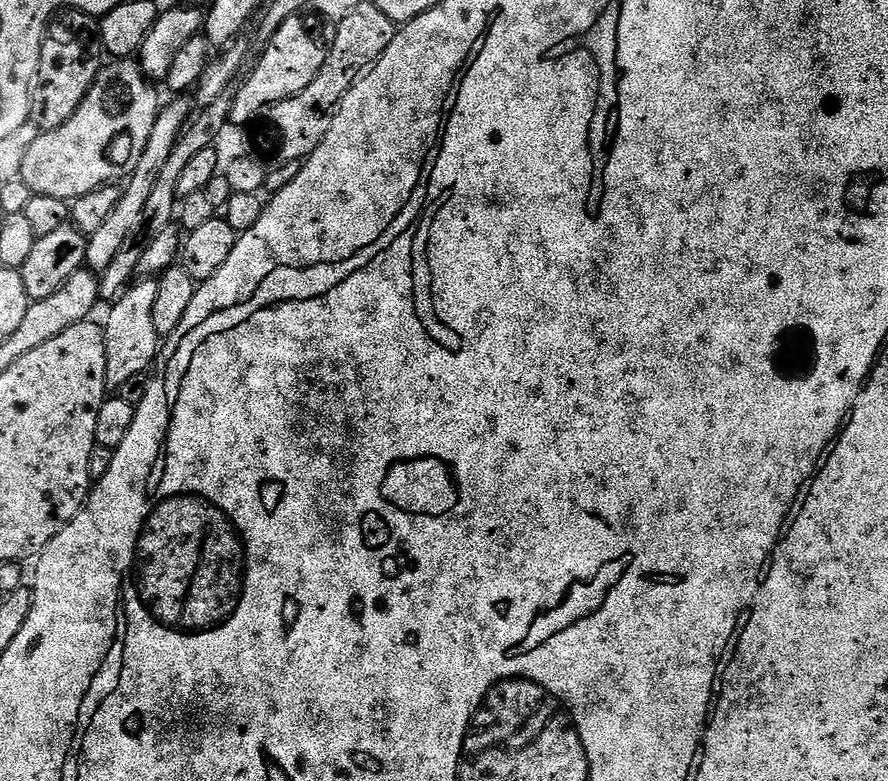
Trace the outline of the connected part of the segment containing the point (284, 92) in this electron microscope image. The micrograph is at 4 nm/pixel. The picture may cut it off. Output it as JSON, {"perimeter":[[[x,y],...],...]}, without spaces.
{"perimeter":[[[292,15],[288,20],[282,22],[282,26],[274,34],[273,38],[260,56],[256,69],[248,76],[248,108],[252,112],[263,113],[266,106],[282,102],[291,96],[297,96],[314,78],[320,73],[326,55],[325,49],[316,45],[314,37],[308,33],[306,25],[300,21],[299,15]]]}

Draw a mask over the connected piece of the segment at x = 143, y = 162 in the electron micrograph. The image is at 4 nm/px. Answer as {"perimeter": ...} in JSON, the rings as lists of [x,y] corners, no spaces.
{"perimeter":[[[172,99],[176,100],[170,101],[169,104],[167,101],[161,107],[158,118],[154,122],[154,130],[150,130],[150,142],[146,142],[146,150],[142,150],[142,158],[138,158],[138,166],[133,170],[131,176],[127,177],[126,183],[123,185],[123,187],[125,186],[124,193],[117,198],[116,205],[113,203],[109,207],[108,213],[104,216],[104,225],[100,229],[94,230],[94,234],[88,237],[88,249],[84,263],[97,274],[104,272],[106,266],[110,266],[111,260],[116,257],[118,250],[122,250],[122,245],[128,241],[130,234],[134,234],[134,230],[138,230],[142,210],[146,210],[146,202],[154,191],[154,182],[158,182],[158,174],[161,172],[162,166],[166,166],[174,146],[180,141],[180,133],[184,131],[193,115],[194,104],[191,99]]]}

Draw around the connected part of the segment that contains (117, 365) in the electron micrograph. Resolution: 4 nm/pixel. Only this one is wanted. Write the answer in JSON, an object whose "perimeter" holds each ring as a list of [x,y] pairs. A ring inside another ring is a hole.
{"perimeter":[[[140,278],[120,293],[111,305],[108,321],[103,321],[104,341],[106,342],[106,385],[109,389],[119,390],[124,382],[136,374],[148,372],[155,365],[162,347],[162,338],[158,330],[154,330],[154,298],[158,298],[158,279]]]}

